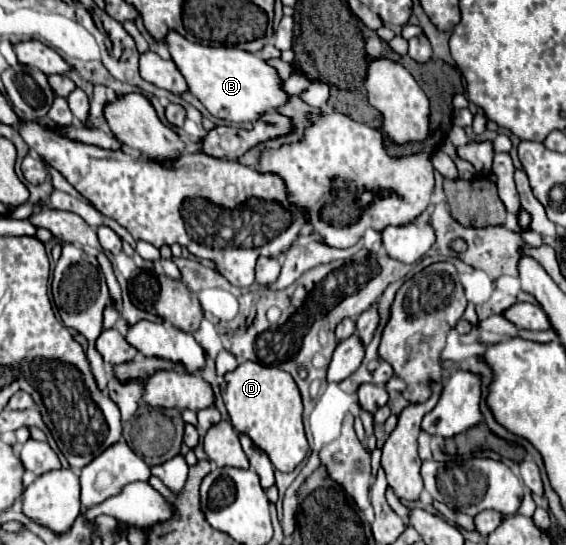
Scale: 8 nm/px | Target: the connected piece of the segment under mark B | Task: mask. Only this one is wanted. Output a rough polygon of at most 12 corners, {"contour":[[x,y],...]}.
{"contour":[[170,31],[190,93],[218,119],[252,123],[290,103],[278,71],[237,45]]}

